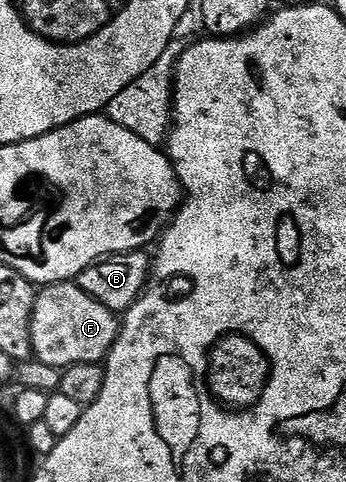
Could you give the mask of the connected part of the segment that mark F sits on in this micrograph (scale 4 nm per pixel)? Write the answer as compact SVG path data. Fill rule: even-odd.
M78 282L53 283L35 296L31 314L31 349L34 358L66 369L82 363L103 363L119 336L121 323L116 312L105 309L101 301L89 297Z

